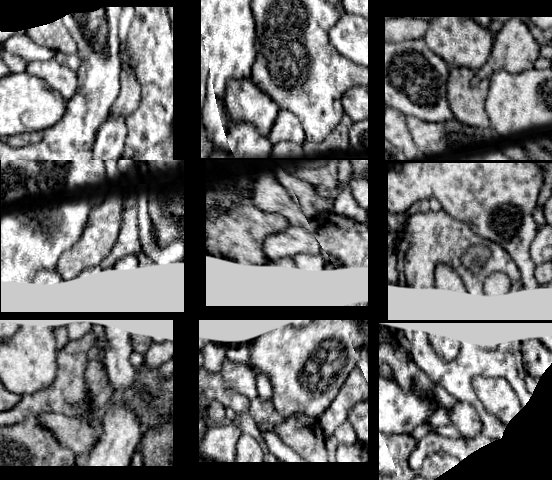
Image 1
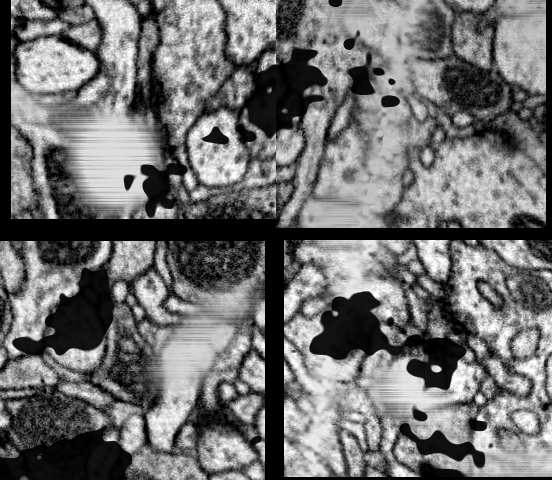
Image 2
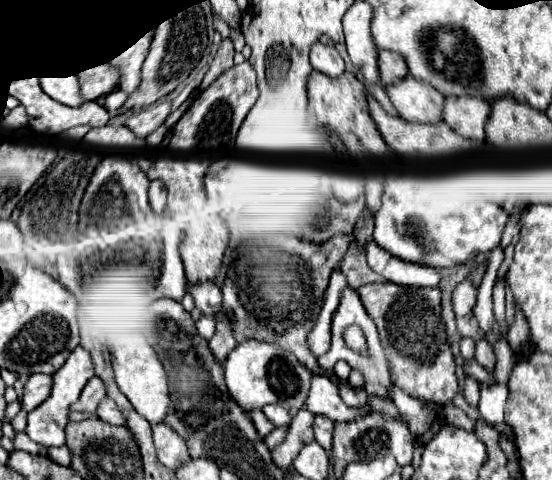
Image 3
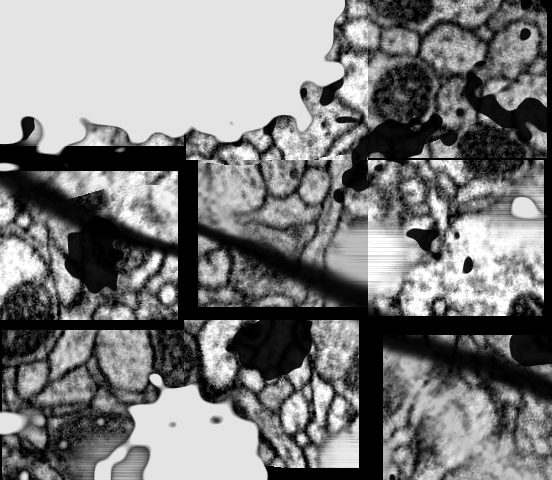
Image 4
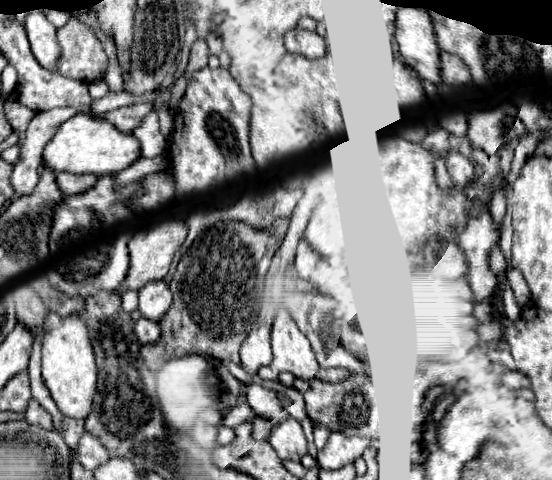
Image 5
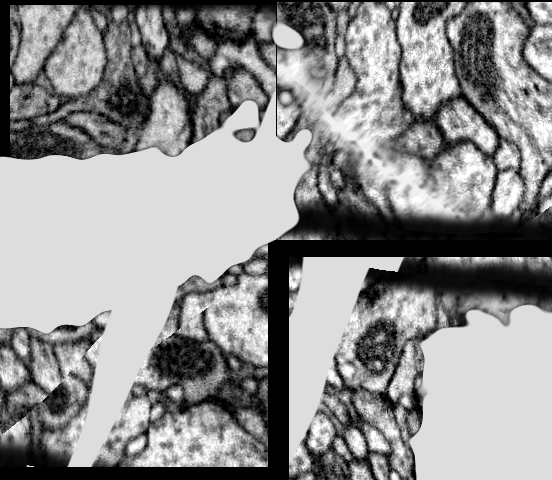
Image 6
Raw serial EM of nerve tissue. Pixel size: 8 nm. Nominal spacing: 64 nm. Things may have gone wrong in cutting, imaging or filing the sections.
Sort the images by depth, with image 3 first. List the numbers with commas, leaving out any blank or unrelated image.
3, 5, 4, 2, 6, 1

